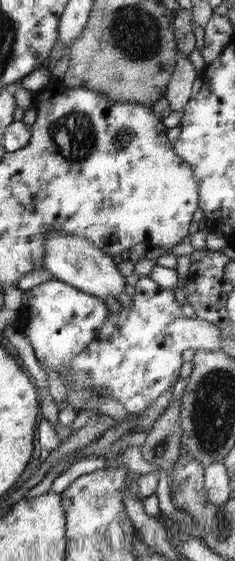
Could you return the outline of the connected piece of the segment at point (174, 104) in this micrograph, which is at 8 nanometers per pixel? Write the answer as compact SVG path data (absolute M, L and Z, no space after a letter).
M180 53L176 58L175 74L171 77L164 97L169 102L171 112L184 112L192 96L194 81L199 78L199 74L188 57Z

